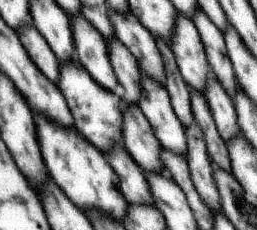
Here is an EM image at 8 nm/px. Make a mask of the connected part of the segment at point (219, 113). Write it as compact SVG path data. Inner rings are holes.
M214 76L205 79L202 95L207 101L219 136L226 141L239 135L240 128L236 125L236 112L232 98Z

